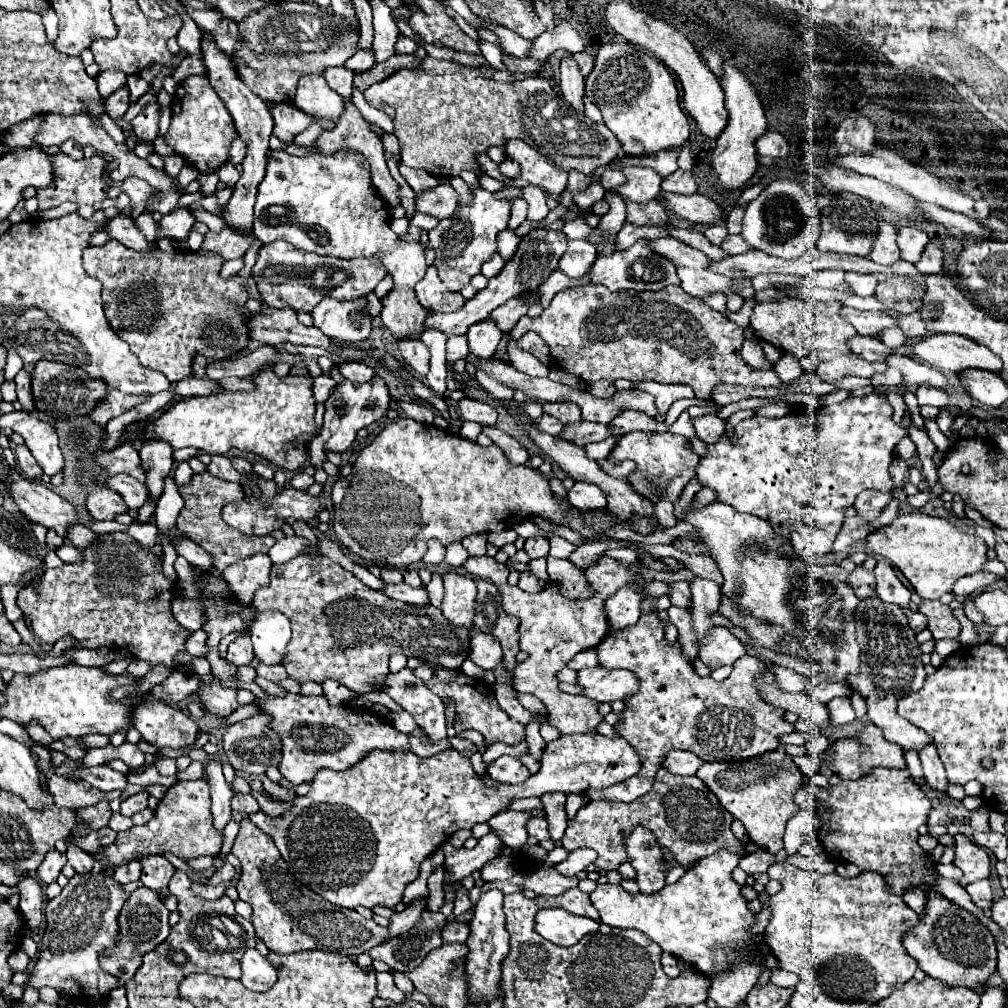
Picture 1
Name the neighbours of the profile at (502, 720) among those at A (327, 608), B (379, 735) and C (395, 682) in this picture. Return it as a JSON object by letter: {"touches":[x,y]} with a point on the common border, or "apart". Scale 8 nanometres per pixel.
{"A":{"touches":[451,668]},"B":"apart","C":{"touches":[428,686]}}

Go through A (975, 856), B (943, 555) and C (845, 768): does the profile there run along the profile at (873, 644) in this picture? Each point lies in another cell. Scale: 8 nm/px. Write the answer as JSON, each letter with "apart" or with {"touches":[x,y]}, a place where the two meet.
{"A":"apart","B":"apart","C":{"touches":[884,737]}}

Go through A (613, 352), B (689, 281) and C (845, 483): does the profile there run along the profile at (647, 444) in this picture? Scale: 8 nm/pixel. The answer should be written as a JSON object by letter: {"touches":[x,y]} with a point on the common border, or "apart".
{"A":"apart","B":"apart","C":{"touches":[697,466]}}

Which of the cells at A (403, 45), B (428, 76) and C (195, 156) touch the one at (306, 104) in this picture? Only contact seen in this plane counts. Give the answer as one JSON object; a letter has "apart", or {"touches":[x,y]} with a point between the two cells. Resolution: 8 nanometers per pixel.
{"A":"apart","B":"apart","C":"apart"}

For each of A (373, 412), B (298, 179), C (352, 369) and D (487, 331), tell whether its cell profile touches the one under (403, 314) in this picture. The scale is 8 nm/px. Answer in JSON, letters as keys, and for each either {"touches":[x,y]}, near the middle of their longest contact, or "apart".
{"A":"apart","B":{"touches":[403,287]},"C":"apart","D":"apart"}

